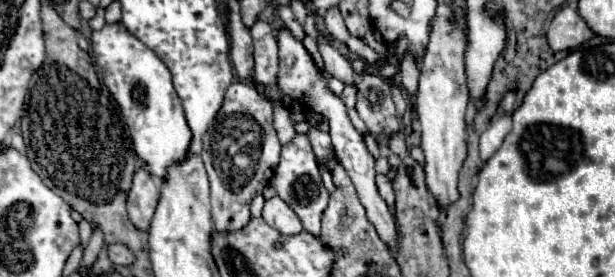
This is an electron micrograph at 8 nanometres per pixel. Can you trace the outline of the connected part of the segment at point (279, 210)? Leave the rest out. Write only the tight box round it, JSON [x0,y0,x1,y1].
[262,196,302,234]

